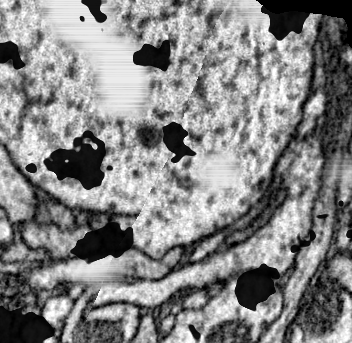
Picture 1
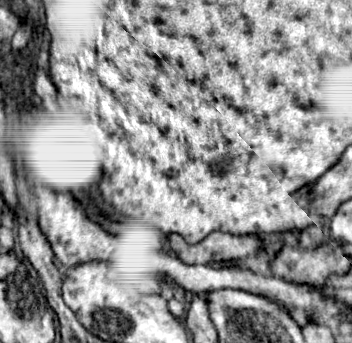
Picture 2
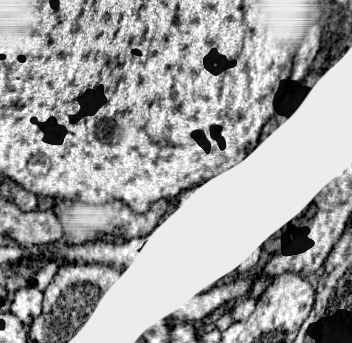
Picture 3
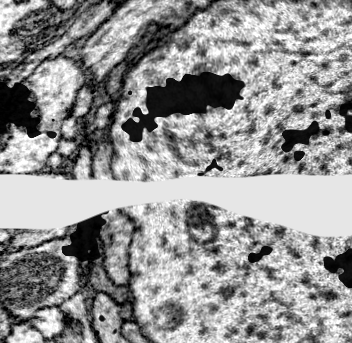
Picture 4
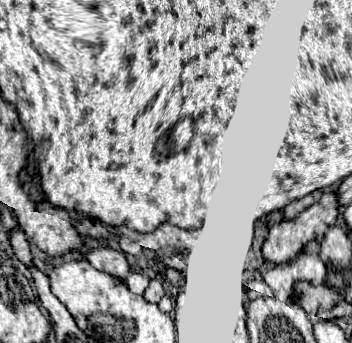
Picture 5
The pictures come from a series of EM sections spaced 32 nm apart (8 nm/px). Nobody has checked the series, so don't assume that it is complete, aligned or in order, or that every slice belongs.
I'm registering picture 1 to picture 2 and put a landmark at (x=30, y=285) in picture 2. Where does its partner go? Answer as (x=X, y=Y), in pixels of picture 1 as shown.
(x=316, y=295)

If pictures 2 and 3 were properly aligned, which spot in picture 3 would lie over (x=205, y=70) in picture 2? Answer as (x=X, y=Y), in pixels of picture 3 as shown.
(x=108, y=55)

